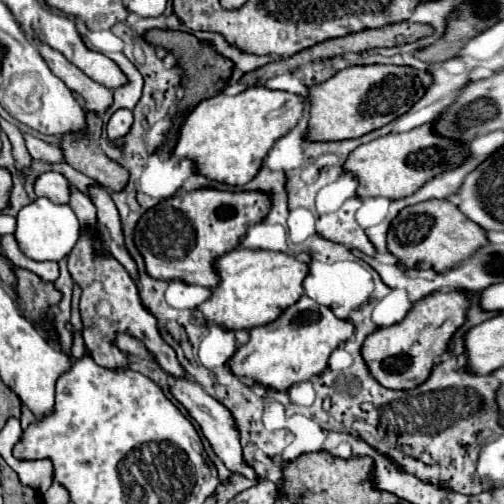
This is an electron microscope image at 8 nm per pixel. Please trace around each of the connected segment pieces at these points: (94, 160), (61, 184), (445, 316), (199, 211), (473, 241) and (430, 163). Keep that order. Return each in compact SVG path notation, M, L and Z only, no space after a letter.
M87 114L87 122L87 132L61 138L65 160L109 192L121 192L129 182L129 172L101 150L101 118Z
M45 172L35 182L35 194L49 198L55 204L69 204L73 194L73 184L59 172Z
M461 290L433 292L417 300L401 322L389 328L379 328L367 336L363 344L363 358L369 372L381 386L391 390L413 390L421 386L431 376L435 358L447 352L453 334L465 324L469 304L469 296Z
M199 188L161 200L137 224L135 244L145 258L147 274L163 280L179 278L191 284L215 288L221 280L215 270L217 258L235 250L239 238L247 234L247 228L259 224L269 214L271 206L271 194L261 190L229 192Z
M425 200L403 208L387 234L389 252L397 256L405 268L435 268L437 272L453 268L461 260L473 256L487 242L487 232L463 216L457 204L449 200Z
M423 124L409 132L387 134L369 144L359 146L351 152L347 160L347 172L357 176L361 198L383 196L389 200L399 200L417 192L431 178L449 172L469 160L469 146L463 140L453 140L435 132L435 124Z

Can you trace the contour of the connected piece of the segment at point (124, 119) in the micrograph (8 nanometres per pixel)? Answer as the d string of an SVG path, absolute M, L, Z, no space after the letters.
M119 110L111 116L109 124L107 124L107 136L111 140L121 140L129 134L131 130L131 124L133 124L133 112L129 110Z

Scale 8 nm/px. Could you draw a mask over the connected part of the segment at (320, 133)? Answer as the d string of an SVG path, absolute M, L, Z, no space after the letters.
M365 64L349 66L329 78L327 82L311 88L309 98L309 140L347 140L359 138L377 130L401 114L405 114L431 86L431 74L393 64Z

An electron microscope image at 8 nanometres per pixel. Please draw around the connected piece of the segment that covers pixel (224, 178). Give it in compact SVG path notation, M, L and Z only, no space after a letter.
M251 86L237 96L217 94L213 98L203 100L187 116L185 124L181 126L179 142L175 146L175 156L185 156L185 158L195 160L199 172L207 178L213 178L217 182L225 182L229 186L245 186L263 168L263 160L267 158L273 144L299 124L299 120L305 114L305 108L307 108L305 96L283 92L283 90L269 90L265 86Z

